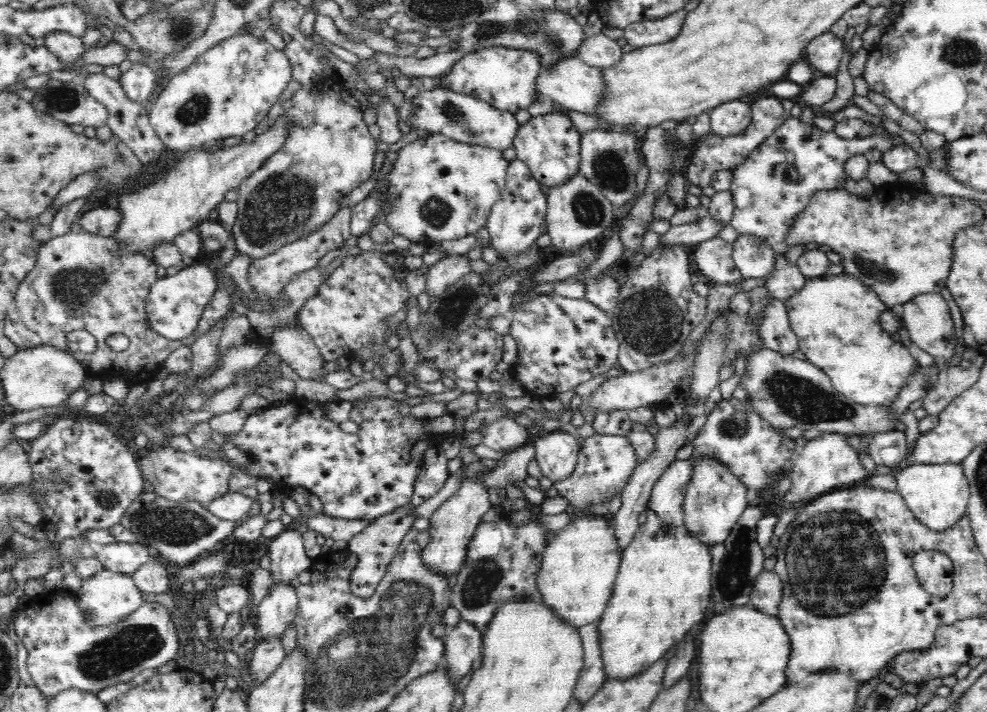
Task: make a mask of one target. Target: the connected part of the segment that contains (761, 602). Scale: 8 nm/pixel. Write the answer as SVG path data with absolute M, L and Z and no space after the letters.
M764 570L757 576L749 596L749 603L760 612L777 616L782 596L783 584L781 578L774 570Z

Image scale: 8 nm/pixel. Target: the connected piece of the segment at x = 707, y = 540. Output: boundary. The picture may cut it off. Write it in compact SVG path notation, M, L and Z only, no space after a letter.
M708 455L695 458L695 470L692 481L684 498L684 524L696 540L706 546L725 544L726 538L737 524L743 510L748 506L747 487L738 477L730 473L719 460Z

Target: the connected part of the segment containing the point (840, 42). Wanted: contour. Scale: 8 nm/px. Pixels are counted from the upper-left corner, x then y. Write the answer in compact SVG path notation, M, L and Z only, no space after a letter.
M830 31L816 36L808 46L808 62L824 75L834 74L844 52L845 41Z

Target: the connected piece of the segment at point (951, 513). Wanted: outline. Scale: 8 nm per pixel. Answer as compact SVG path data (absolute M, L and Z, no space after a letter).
M914 464L900 471L894 468L878 465L876 474L879 476L895 476L897 491L903 496L910 512L926 528L934 532L942 532L946 528L952 528L967 512L970 498L969 481L966 479L964 468L961 464Z

